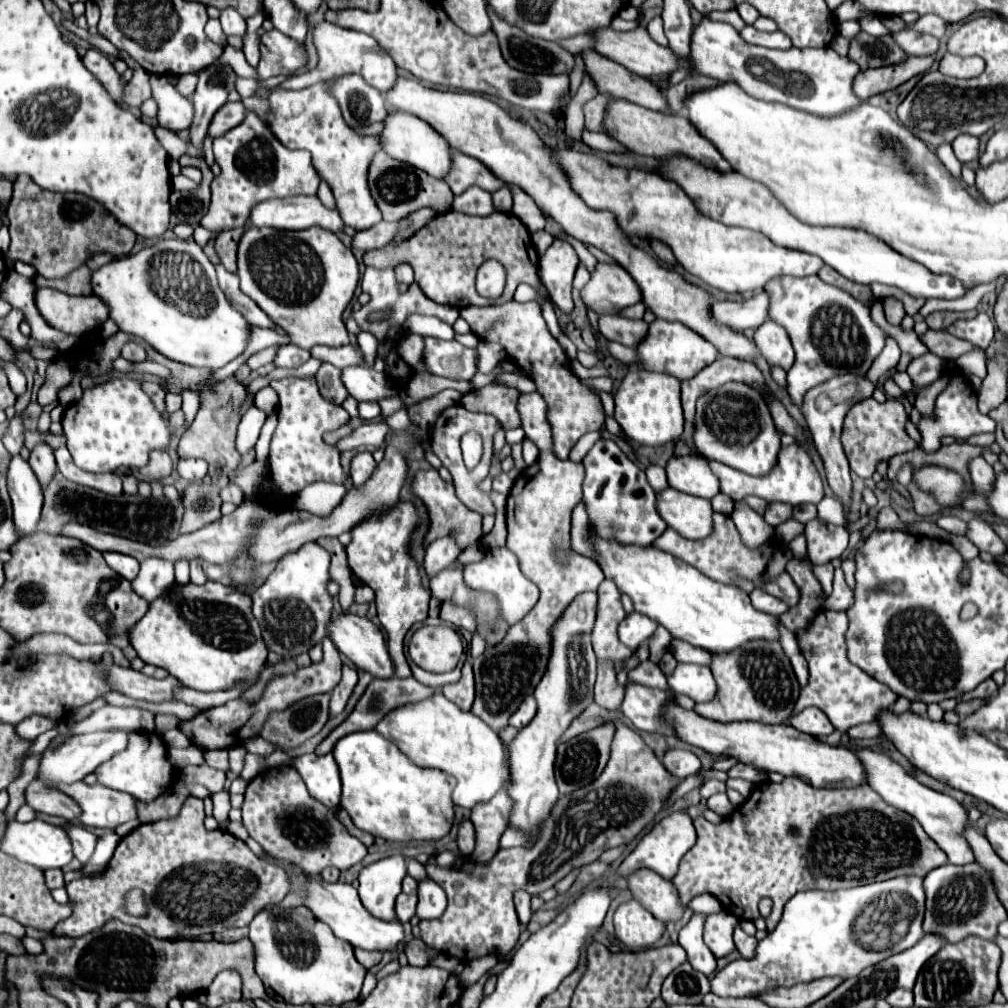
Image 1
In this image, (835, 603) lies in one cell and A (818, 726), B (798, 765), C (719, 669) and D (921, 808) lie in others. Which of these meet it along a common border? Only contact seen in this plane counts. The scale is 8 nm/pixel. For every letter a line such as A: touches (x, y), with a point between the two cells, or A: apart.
A: apart
B: apart
C: apart
D: apart

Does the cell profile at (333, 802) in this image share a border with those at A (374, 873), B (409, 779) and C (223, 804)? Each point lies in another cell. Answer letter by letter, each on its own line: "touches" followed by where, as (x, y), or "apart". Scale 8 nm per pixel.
A: apart
B: touches (339, 776)
C: apart

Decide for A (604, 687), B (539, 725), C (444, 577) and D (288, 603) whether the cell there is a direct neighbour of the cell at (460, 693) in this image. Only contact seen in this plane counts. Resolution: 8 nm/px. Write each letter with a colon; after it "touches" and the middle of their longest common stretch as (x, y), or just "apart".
A: apart
B: apart
C: apart
D: apart

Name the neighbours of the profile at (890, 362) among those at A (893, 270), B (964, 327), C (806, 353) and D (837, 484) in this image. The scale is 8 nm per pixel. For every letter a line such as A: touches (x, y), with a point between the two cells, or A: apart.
A: apart
B: apart
C: touches (876, 356)
D: touches (869, 381)

